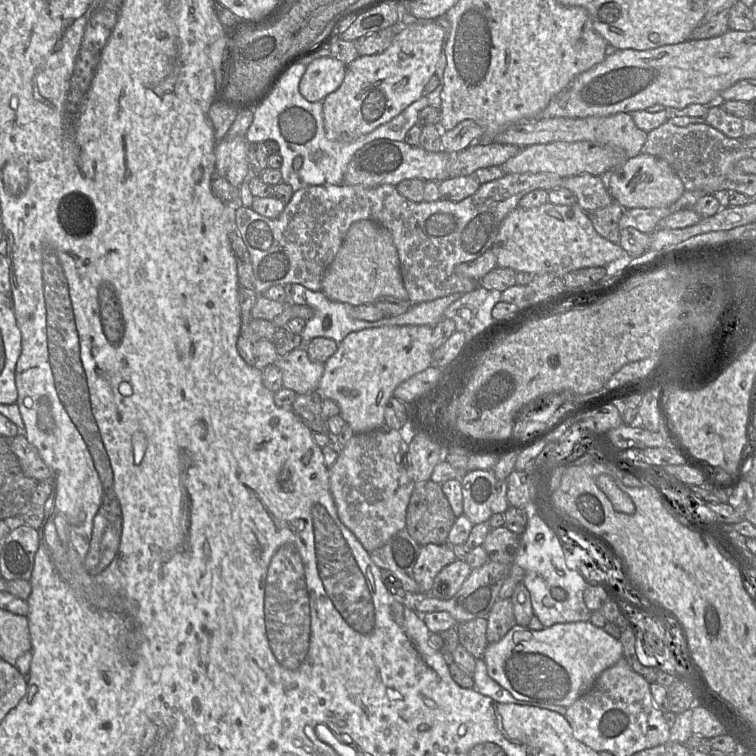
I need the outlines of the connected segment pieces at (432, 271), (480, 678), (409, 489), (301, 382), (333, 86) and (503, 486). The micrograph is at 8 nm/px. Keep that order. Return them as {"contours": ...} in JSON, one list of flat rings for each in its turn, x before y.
{"contours":[[[553,173,505,174,503,177,483,183,473,195,459,202,437,200,434,202,413,202,400,195,397,188,390,184,377,187,360,185,324,185,307,186,296,191,285,206,281,215,269,219,255,212,252,207,240,206,235,211,236,225,252,260,254,274,253,290,264,294,274,285,301,284,312,291,321,291,321,281,327,267,340,250,345,235,351,225,360,220,371,220,386,228,397,249,404,287,411,305,433,301,455,293,466,294,479,287,479,281,457,275,454,271,458,264,475,260,491,250,499,228,504,219,519,206,520,199,536,190,565,188,576,197,578,205,587,213,605,208,614,199,606,188,606,179,602,176,581,174,560,177]],[[483,658,476,659,475,663,476,666,473,674,473,679,474,688,478,693,487,696,499,703,516,704,521,706,547,709,550,711,554,711,564,717,566,716,567,708,563,706,538,703,536,701,517,700,488,675,487,666]],[[408,420,401,430,383,428,355,433,342,447,336,462,329,467,330,490,339,518,369,553,384,546,393,535,406,528,407,508,415,487,414,481,407,474,408,445,415,436,415,433,409,433,409,427]],[[306,347,279,356,274,363,281,370,282,385,297,394,316,391,324,372,324,363,310,359]],[[331,56,315,59,307,66,300,80,301,95,309,102,322,102,341,86,346,67,346,64]],[[492,470,470,471,461,481,463,496,463,514,473,525,487,522,497,513,504,513,509,508,507,500,507,482,496,478]]]}

